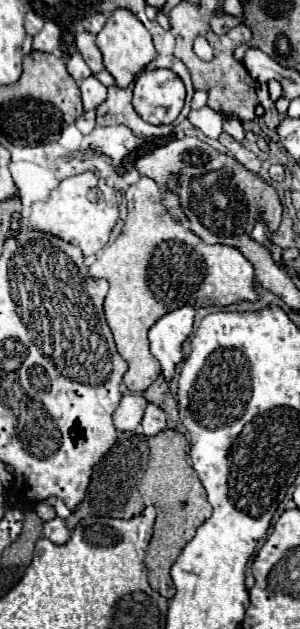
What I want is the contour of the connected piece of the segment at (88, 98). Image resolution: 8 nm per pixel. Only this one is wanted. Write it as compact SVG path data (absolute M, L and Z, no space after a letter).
M93 76L79 82L79 90L81 90L81 100L83 100L85 110L95 110L107 96L107 88Z

